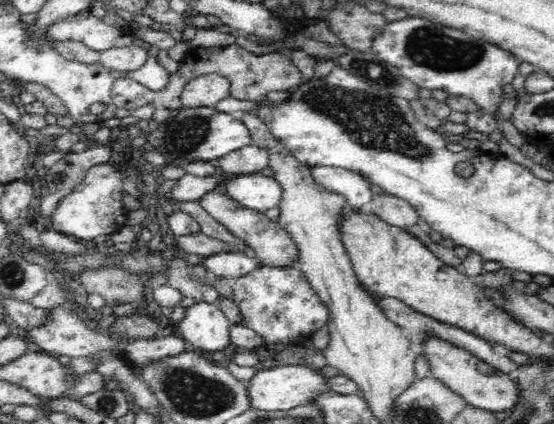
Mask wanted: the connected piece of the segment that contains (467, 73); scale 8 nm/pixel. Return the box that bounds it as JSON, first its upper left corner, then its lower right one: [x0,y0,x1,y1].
[370,16,521,116]

